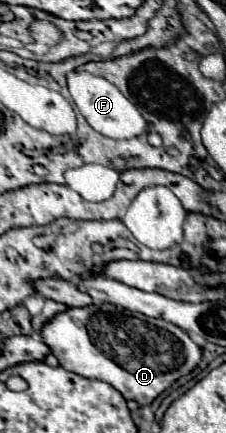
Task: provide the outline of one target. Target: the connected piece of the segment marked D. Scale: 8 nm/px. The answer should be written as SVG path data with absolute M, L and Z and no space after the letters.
M109 303L67 307L43 323L41 339L61 367L89 379L105 381L127 401L137 401L139 405L149 405L173 381L191 373L201 359L201 347L181 327L165 319L147 319L147 315Z

